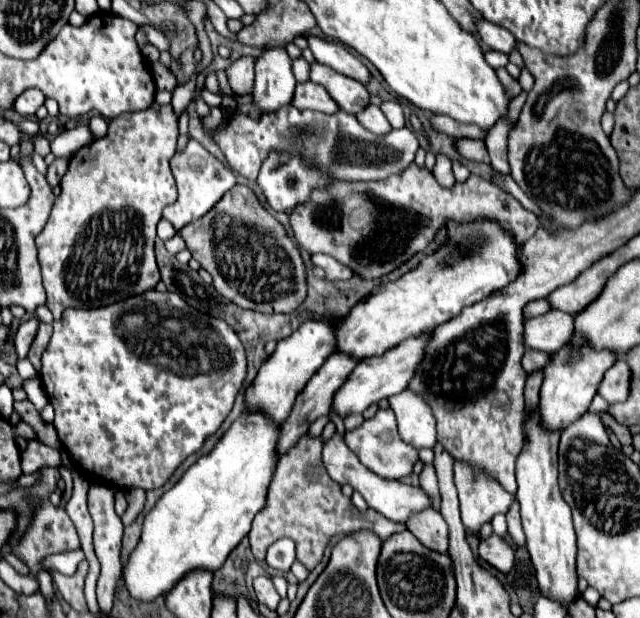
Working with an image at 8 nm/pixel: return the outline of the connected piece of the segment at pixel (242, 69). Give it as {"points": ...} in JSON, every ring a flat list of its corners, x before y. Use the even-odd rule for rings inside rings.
{"points":[[241,56,227,68,227,78,237,96,251,94,253,82,255,82,255,58,251,56]]}

